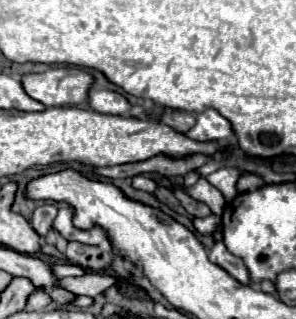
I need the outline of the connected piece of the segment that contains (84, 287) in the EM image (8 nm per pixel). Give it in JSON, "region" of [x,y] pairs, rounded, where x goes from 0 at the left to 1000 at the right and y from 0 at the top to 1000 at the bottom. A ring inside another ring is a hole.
{"region":[[[287,853],[280,865],[226,865],[226,871],[199,871],[193,897],[220,897],[220,909],[247,915],[247,922],[287,922],[287,928],[328,928],[348,909],[361,909],[368,897],[389,890],[389,871],[361,871],[348,859],[321,859],[321,853]]]}

